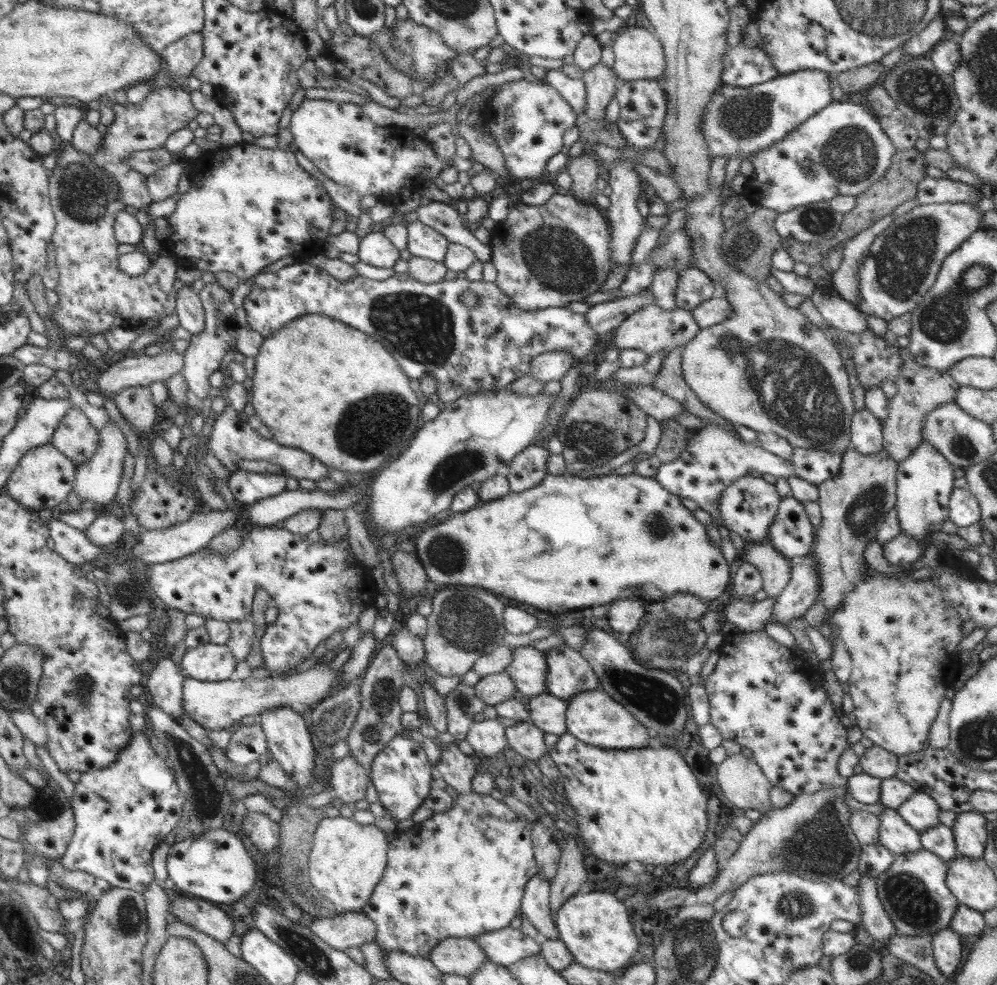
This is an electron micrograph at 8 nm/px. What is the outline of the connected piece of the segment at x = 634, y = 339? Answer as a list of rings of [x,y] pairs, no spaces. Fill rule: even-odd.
[[[656,303],[641,306],[634,314],[628,315],[612,332],[612,343],[617,349],[636,349],[650,356],[655,352],[670,353],[671,350],[684,347],[700,332],[691,311],[675,308],[673,311],[661,309]]]

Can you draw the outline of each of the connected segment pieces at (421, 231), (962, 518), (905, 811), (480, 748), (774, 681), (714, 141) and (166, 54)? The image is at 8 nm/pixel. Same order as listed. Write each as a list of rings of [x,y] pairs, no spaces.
[[[420,221],[407,225],[407,249],[411,256],[429,258],[436,262],[444,262],[448,240],[436,232],[431,226],[426,226]]]
[[[954,487],[949,498],[949,519],[958,527],[976,524],[981,510],[976,497],[966,488]]]
[[[915,792],[897,811],[912,828],[922,832],[939,823],[940,809],[929,794]]]
[[[496,720],[474,722],[468,732],[466,742],[472,746],[476,755],[494,757],[503,752],[507,745],[505,726]]]
[[[765,629],[757,630],[756,632],[725,633],[724,636],[722,647],[718,649],[719,660],[716,667],[704,682],[708,702],[710,703],[710,721],[708,721],[708,723],[716,727],[724,739],[734,740],[734,742],[737,742],[742,747],[749,748],[752,751],[751,758],[754,759],[754,762],[762,769],[765,778],[767,778],[774,787],[784,788],[784,790],[796,795],[802,793],[814,794],[823,786],[847,786],[847,778],[842,777],[840,773],[838,773],[838,759],[842,752],[844,752],[844,748],[849,745],[847,728],[842,726],[836,715],[836,710],[832,708],[832,703],[823,685],[823,674],[818,672],[818,670],[814,668],[813,665],[810,665],[800,654],[768,637],[768,633]]]
[[[821,70],[796,71],[748,88],[721,84],[710,95],[700,123],[709,150],[708,160],[722,157],[748,161],[752,154],[782,142],[782,138],[833,101],[829,73]]]
[[[198,31],[171,42],[159,55],[168,65],[170,74],[189,77],[203,53],[203,38]]]

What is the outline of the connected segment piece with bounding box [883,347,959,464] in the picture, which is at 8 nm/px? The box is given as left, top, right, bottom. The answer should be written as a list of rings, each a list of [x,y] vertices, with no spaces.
[[[906,347],[900,348],[900,358],[903,359],[900,365],[900,376],[896,378],[896,395],[889,400],[888,414],[883,422],[883,449],[897,462],[908,458],[914,449],[923,441],[923,422],[930,412],[941,404],[953,402],[959,385],[947,374],[947,371],[925,367],[914,360]]]

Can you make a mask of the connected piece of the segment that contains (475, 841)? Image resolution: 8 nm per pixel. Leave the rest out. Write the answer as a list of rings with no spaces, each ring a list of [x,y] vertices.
[[[456,742],[440,743],[440,747],[441,759],[434,767],[458,796],[453,798],[450,810],[414,823],[412,828],[398,832],[389,842],[384,874],[362,909],[376,925],[375,942],[380,948],[427,959],[430,951],[445,938],[473,938],[510,927],[510,922],[520,915],[528,880],[538,872],[531,839],[533,819],[514,813],[507,804],[491,795],[476,793],[470,785],[477,774],[476,763],[460,751]]]

